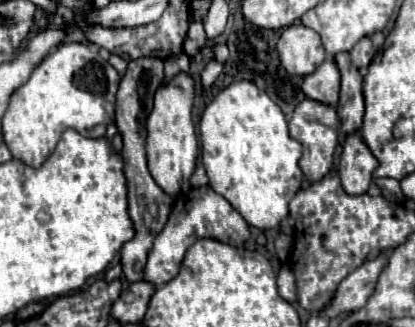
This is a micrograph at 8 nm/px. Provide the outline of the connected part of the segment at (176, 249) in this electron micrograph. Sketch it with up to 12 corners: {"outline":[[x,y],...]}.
{"outline":[[210,185],[176,199],[144,279],[160,287],[186,249],[212,237],[242,245],[248,223]]}

